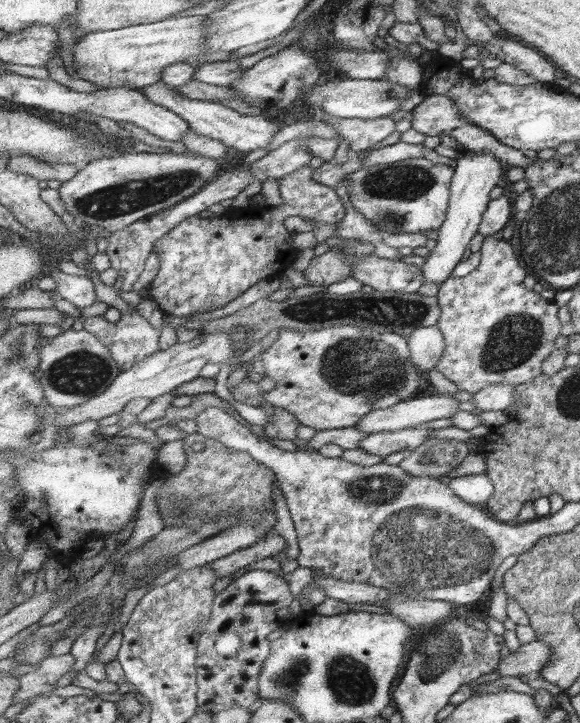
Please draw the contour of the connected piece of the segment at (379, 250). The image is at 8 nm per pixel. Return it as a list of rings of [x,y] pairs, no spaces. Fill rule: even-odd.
[[[346,174],[344,180],[340,181],[334,187],[345,207],[345,214],[338,228],[334,231],[334,236],[372,243],[375,248],[375,251],[373,252],[374,255],[380,256],[381,258],[400,261],[399,258],[402,255],[397,252],[397,249],[388,247],[383,242],[384,234],[380,229],[354,208],[350,200],[350,191],[347,188],[351,181],[348,180],[349,176],[350,174]]]

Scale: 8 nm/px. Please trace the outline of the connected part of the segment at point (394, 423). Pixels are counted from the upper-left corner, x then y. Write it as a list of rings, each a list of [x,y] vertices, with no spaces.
[[[448,395],[412,397],[392,407],[376,409],[364,415],[355,427],[364,434],[396,432],[405,428],[419,428],[430,420],[448,418],[456,412],[457,399]]]

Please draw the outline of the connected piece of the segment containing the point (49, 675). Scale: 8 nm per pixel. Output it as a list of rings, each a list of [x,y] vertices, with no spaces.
[[[70,653],[49,656],[46,660],[39,662],[37,670],[19,677],[19,687],[13,696],[13,704],[24,702],[32,696],[54,689],[55,683],[66,672],[70,672],[74,666],[74,657]]]

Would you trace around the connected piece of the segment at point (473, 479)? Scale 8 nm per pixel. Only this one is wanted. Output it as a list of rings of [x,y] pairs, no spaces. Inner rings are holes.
[[[485,474],[458,476],[452,478],[449,485],[462,501],[470,505],[484,505],[494,493],[494,485]]]

